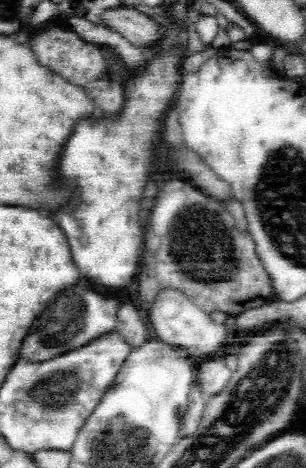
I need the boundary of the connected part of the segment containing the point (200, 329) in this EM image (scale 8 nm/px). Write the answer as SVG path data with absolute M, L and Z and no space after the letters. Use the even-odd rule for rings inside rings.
M166 288L156 296L155 303L148 309L150 323L156 335L166 345L171 345L178 352L187 352L192 357L208 357L216 355L230 345L230 333L224 324L216 324L210 319L208 312L200 311L196 304L183 293Z

